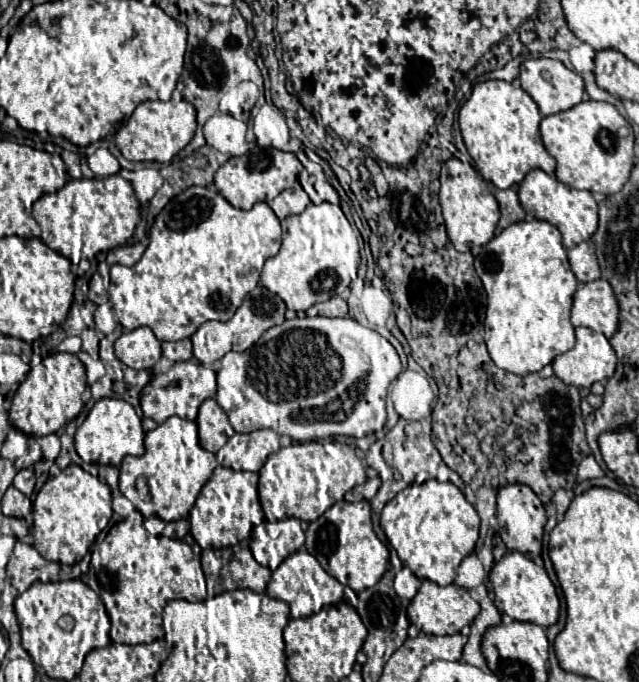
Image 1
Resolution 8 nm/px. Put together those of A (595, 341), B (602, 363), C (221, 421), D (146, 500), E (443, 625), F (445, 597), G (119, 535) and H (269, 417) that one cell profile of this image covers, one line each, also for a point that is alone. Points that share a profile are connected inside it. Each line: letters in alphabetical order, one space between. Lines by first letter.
A B
C
D
E F
G
H

